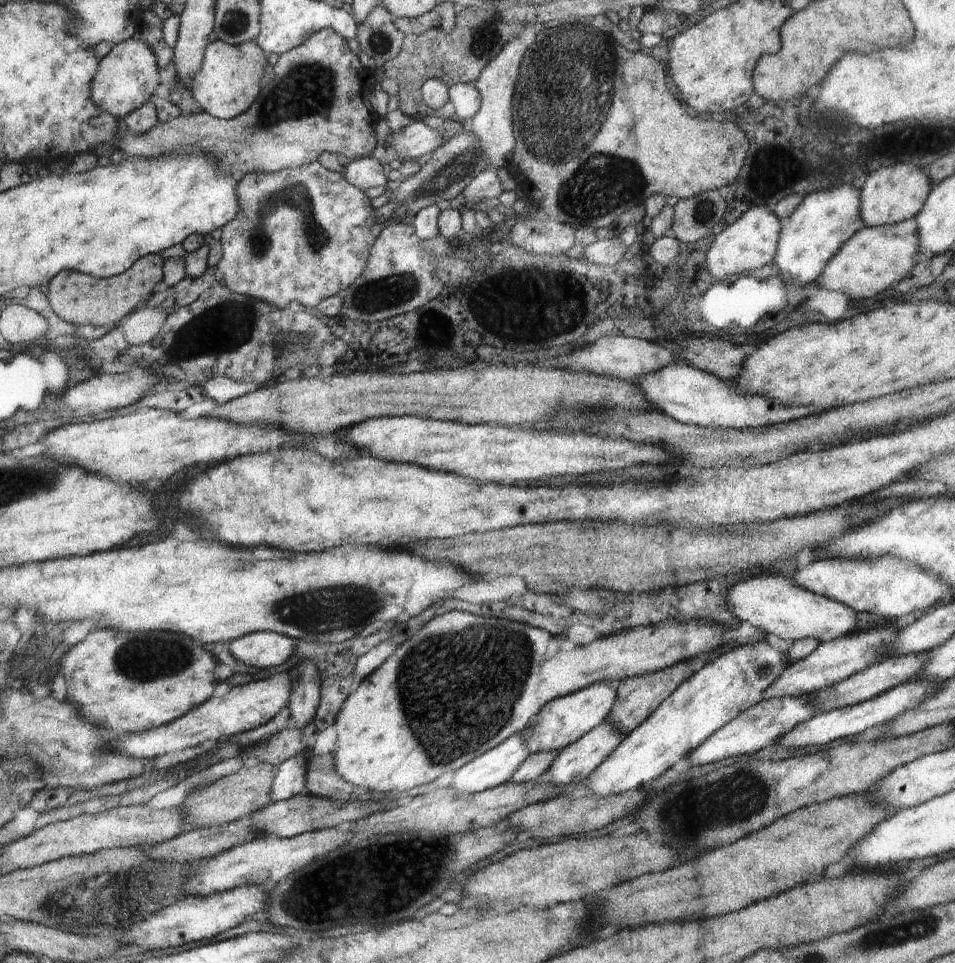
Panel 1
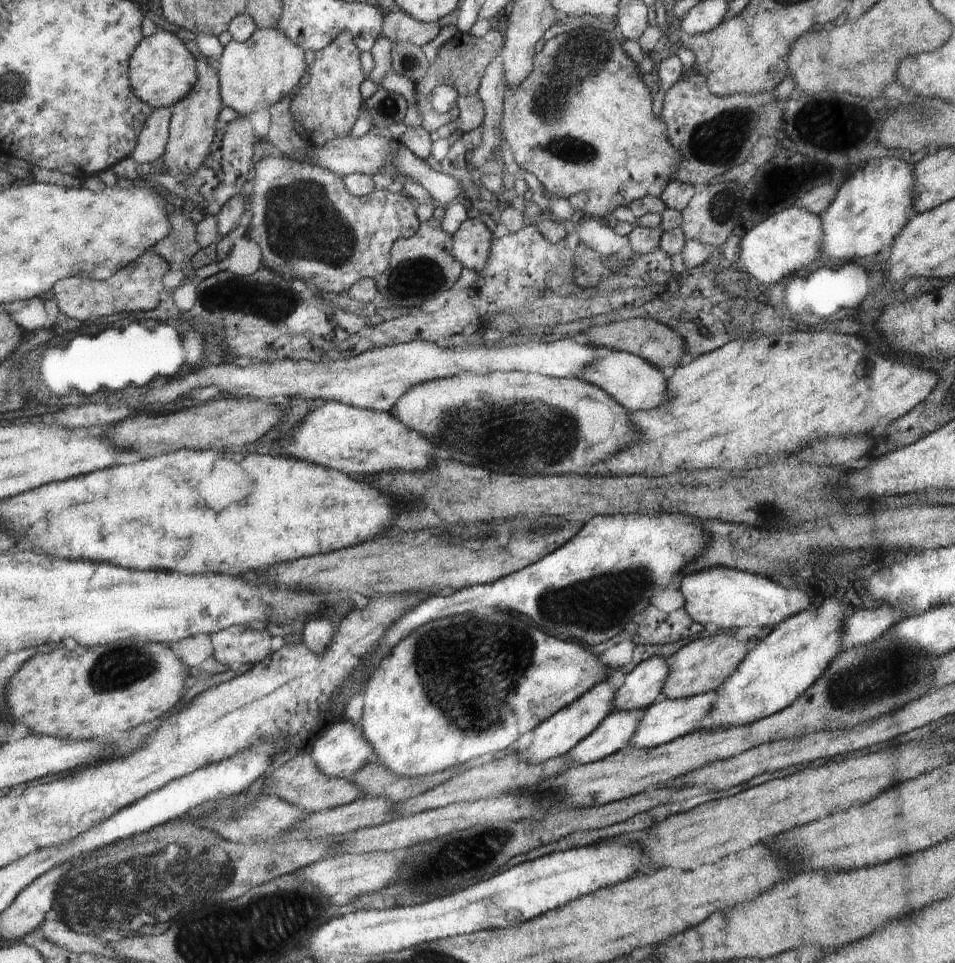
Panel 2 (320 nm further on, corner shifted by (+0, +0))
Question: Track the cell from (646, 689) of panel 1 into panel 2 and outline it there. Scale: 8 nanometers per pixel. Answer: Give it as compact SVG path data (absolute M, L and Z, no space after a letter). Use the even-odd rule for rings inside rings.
M714 630L711 636L698 638L688 645L680 648L676 654L666 658L671 666L669 678L665 683L661 699L687 699L693 696L716 691L724 680L728 680L740 662L746 658L748 650L754 644L746 640L737 640L731 632L719 632Z

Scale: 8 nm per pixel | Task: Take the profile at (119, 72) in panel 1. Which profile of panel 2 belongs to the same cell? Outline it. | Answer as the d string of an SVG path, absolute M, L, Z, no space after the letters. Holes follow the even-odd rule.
M166 31L155 32L140 44L140 52L136 52L136 60L132 60L132 84L136 84L136 92L148 100L152 108L159 106L175 106L180 103L196 84L196 60L184 46L184 42L176 33Z

